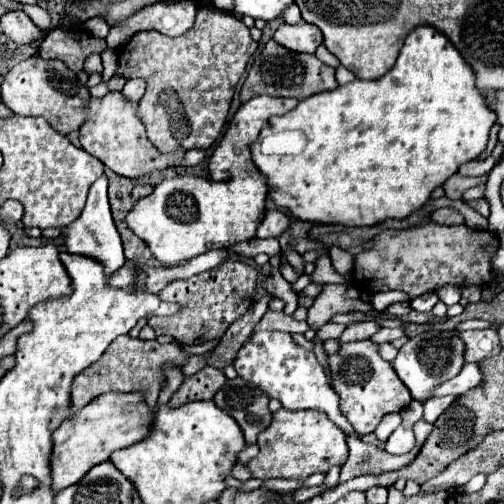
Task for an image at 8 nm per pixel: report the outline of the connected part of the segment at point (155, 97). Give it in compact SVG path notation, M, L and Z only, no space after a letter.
M201 7L197 11L195 25L179 37L165 37L159 31L135 33L133 39L123 47L123 55L119 55L117 73L127 79L143 77L147 81L147 91L139 101L139 117L147 129L147 137L157 147L161 147L163 153L175 149L185 149L185 151L207 149L215 143L215 139L221 135L225 127L235 85L239 83L247 67L247 61L255 51L257 43L251 39L249 29L237 15L215 11L213 7Z

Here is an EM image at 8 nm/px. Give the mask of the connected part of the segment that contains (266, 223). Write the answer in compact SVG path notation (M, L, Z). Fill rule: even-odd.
M277 209L267 211L263 223L257 229L257 237L265 239L265 237L279 237L285 229L289 227L289 217Z

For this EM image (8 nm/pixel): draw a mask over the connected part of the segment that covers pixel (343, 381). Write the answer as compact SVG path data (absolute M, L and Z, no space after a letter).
M355 341L343 343L337 353L327 355L331 369L331 385L341 397L341 413L353 425L357 435L369 435L379 425L381 417L387 413L399 413L407 403L413 401L411 393L403 385L403 381L395 375L393 367L383 361L377 353L377 345L373 341Z

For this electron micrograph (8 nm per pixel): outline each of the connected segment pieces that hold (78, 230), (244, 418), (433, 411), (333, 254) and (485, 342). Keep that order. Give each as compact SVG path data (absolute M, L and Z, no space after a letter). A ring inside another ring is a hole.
M105 175L99 177L91 185L83 213L73 223L63 227L63 237L65 237L65 247L67 247L69 253L91 255L93 259L99 259L107 267L107 271L111 271L111 273L115 273L117 269L121 269L125 265L121 237L119 237L117 227L115 227L113 217L111 217L111 208L108 200L108 178Z
M241 377L229 379L215 393L213 401L239 423L247 443L255 443L259 431L271 421L271 411L267 407L269 399Z
M447 395L447 397L433 397L433 399L427 399L425 401L425 411L423 411L423 421L427 423L435 423L437 417L455 401L455 397Z
M332 246L329 249L329 254L333 267L340 275L347 275L352 272L355 256L351 256L337 246Z
M495 329L461 331L459 337L465 343L465 361L467 363L477 363L489 355L497 355L501 349Z

